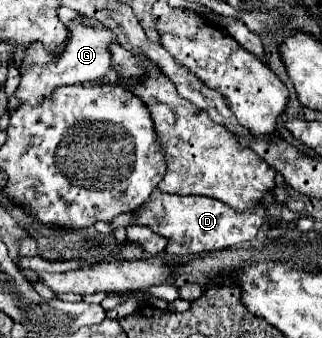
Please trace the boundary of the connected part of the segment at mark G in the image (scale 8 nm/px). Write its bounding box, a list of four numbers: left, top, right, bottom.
[16,17,116,103]

